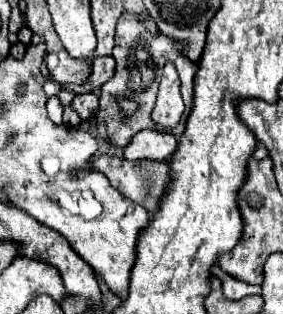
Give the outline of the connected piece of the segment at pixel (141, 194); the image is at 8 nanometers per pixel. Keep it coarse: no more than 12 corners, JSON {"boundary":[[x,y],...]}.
{"boundary":[[100,156],[102,172],[126,198],[156,214],[172,182],[170,160]]}

